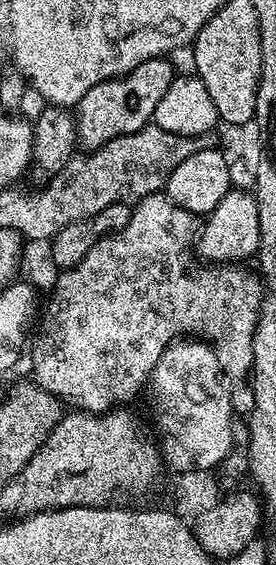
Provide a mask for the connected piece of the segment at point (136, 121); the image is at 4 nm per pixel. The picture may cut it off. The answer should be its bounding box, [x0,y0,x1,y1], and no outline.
[73,57,177,151]

